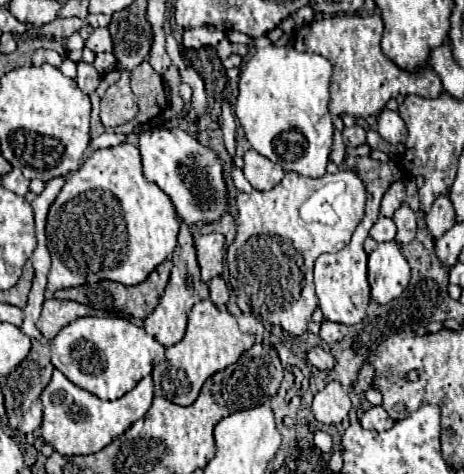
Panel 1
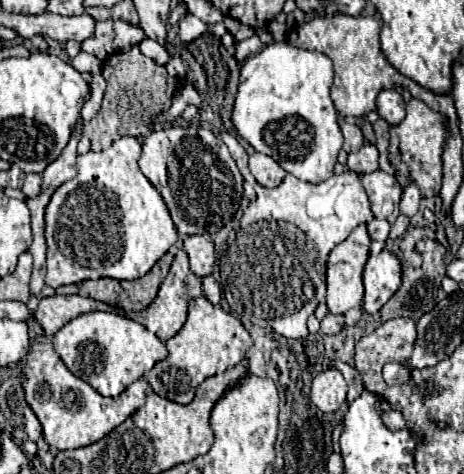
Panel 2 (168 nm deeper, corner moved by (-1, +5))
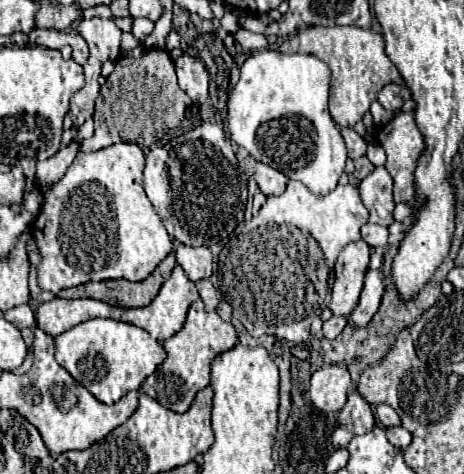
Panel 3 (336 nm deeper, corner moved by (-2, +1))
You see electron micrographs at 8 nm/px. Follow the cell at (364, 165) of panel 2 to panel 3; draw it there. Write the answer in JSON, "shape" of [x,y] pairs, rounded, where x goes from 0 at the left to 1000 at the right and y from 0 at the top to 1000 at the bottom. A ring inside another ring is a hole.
{"shape":[[[778,329],[774,338],[765,338],[761,376],[765,376],[765,380],[782,380],[782,376],[795,371],[804,359],[808,359],[808,350],[795,342],[795,333],[791,333],[791,329]]]}

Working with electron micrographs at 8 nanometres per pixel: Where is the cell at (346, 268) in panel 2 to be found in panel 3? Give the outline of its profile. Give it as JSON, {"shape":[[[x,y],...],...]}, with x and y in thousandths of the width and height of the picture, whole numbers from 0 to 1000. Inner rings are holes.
{"shape":[[[782,506],[748,515],[722,553],[722,595],[713,608],[709,654],[722,667],[752,667],[782,612],[782,582],[795,557],[795,519]]]}

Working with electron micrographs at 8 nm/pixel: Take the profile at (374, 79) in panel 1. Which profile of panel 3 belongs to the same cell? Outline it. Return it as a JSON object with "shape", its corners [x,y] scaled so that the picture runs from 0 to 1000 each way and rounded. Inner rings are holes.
{"shape":[[[662,55],[601,93],[606,110],[679,114],[713,143],[718,152],[713,207],[709,207],[713,245],[726,266],[756,266],[756,270],[787,245],[787,236],[795,236],[800,215],[813,211],[813,194],[825,181],[843,173],[873,181],[860,148],[830,118],[825,101],[830,93],[825,93],[821,72],[774,59],[774,55],[713,55],[713,59],[709,55]]]}

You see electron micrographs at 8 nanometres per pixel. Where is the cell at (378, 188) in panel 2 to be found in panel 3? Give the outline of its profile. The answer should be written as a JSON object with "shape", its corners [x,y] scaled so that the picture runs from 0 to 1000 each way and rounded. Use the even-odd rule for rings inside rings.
{"shape":[[[808,354],[774,388],[778,422],[800,447],[800,468],[838,477],[847,468],[847,376],[830,354]]]}

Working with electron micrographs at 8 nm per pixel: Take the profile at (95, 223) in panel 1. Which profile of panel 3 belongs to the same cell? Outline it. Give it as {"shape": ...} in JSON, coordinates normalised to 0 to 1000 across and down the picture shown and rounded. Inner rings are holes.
{"shape":[[[274,300],[244,304],[213,321],[166,325],[157,346],[144,354],[136,380],[97,409],[93,439],[80,451],[71,477],[71,502],[80,506],[93,540],[80,565],[80,595],[88,612],[123,620],[136,608],[157,608],[183,595],[256,586],[269,586],[278,595],[304,595],[369,532],[373,523],[369,502],[308,401],[304,384],[308,346],[313,346],[308,316],[295,304]]]}

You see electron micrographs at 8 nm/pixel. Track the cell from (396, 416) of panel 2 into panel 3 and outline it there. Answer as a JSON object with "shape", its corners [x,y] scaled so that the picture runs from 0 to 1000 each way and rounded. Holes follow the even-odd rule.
{"shape":[[[838,899],[838,903],[834,903],[834,924],[838,924],[838,932],[843,932],[851,945],[873,949],[873,945],[881,941],[881,932],[886,932],[886,911],[873,907],[869,899]]]}

